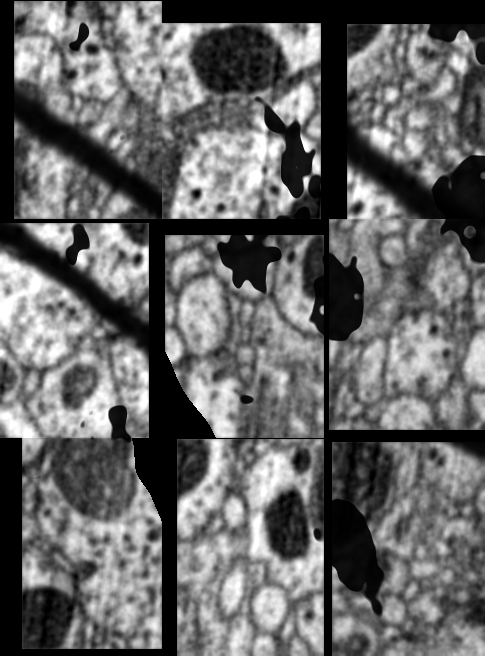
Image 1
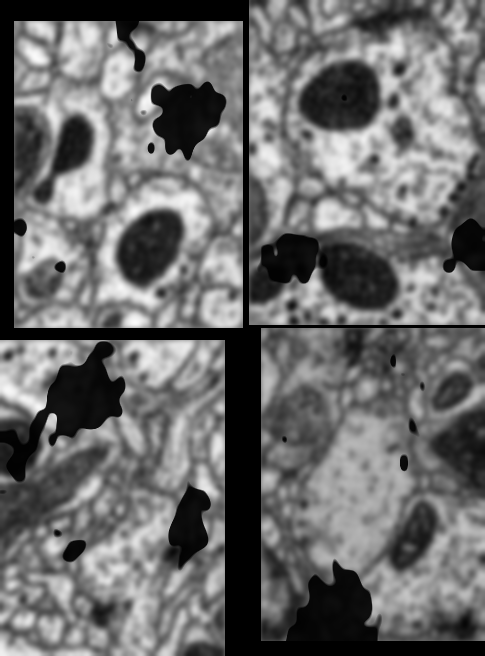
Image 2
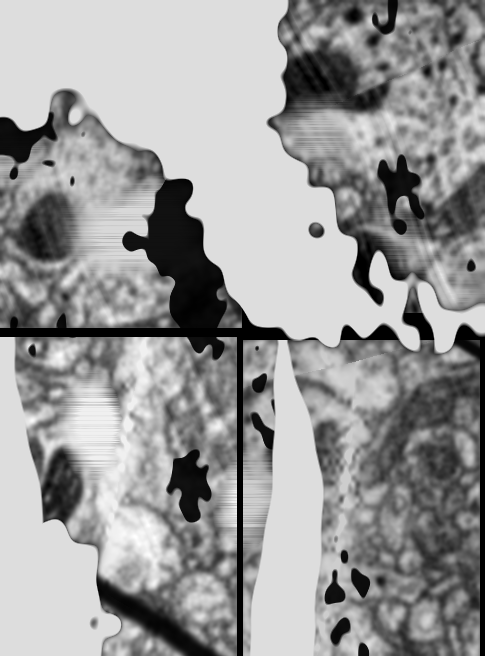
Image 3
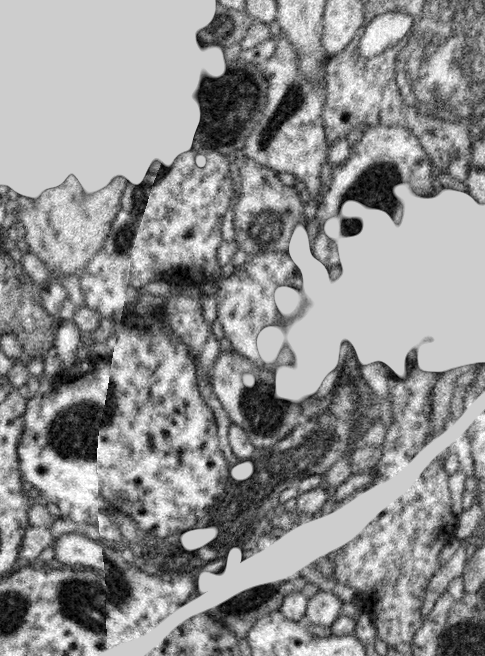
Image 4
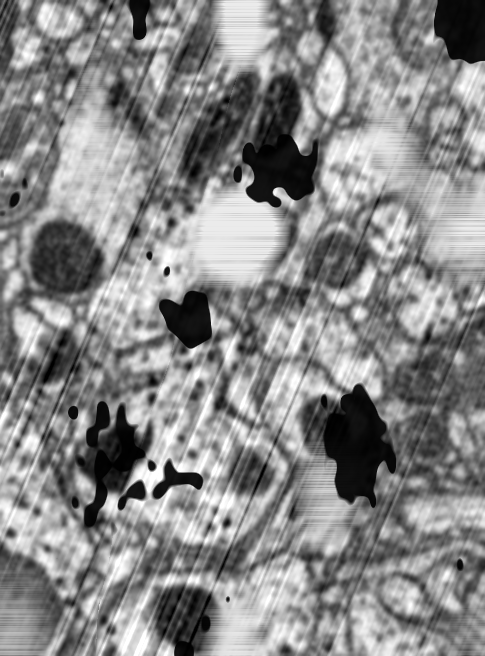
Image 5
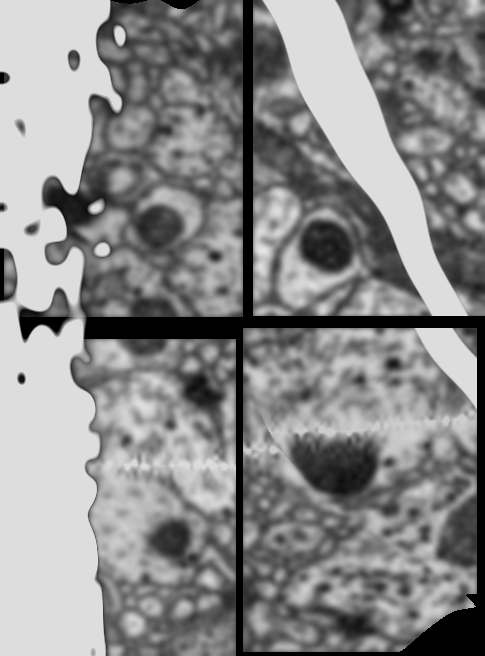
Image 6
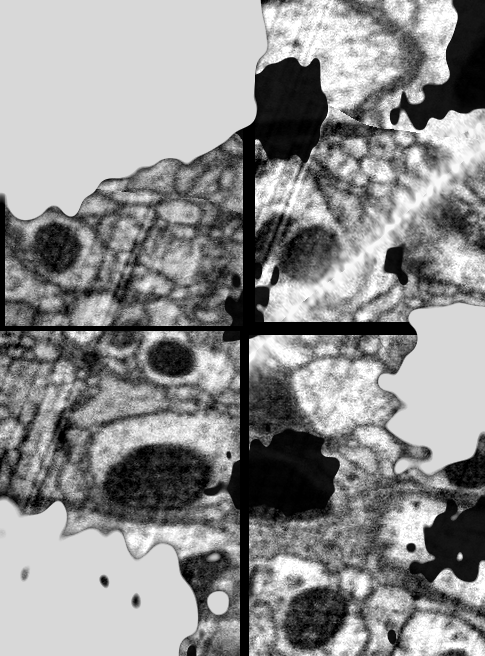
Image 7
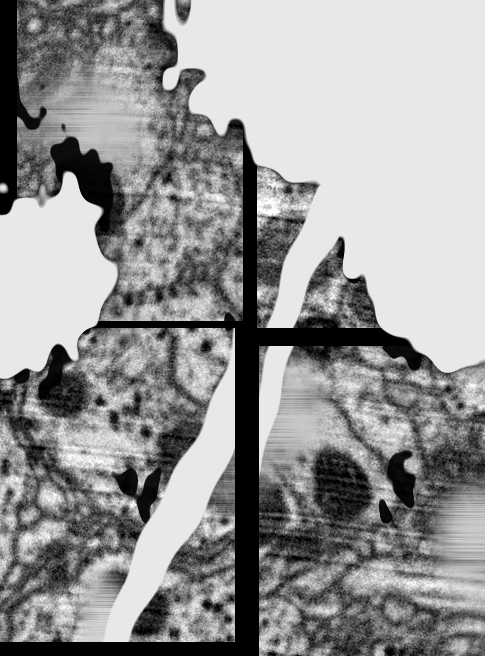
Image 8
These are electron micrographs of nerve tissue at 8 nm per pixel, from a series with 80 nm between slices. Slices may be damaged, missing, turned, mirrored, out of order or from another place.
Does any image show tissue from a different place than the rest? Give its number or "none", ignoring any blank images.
7

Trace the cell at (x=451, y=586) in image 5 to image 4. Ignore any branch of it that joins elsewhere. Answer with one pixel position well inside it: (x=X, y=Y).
(x=286, y=655)

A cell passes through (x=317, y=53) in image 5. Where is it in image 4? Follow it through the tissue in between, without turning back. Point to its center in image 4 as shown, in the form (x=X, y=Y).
(x=343, y=16)

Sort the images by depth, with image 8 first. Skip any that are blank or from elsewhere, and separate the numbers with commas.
8, 5, 3, 6, 1, 2, 4

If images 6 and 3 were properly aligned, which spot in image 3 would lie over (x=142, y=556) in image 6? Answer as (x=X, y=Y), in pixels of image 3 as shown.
(x=39, y=200)

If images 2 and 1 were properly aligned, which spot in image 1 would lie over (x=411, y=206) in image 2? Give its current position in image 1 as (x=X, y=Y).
(x=222, y=147)

